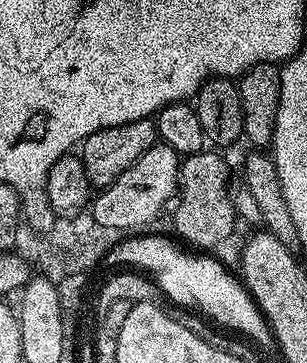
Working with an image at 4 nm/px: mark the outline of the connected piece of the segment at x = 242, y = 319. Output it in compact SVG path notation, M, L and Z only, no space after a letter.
M153 232L122 237L117 245L109 250L107 262L117 266L113 268L128 268L133 272L144 272L160 289L162 286L173 298L190 298L194 302L192 305L210 323L218 327L223 326L226 331L230 332L234 326L238 326L241 330L253 334L254 338L260 339L261 343L266 343L273 338L273 332L265 317L261 315L256 300L252 298L248 288L234 271L232 274L219 259L208 258L205 255L208 253L194 252L178 244L172 237L160 238L157 234L149 233Z

